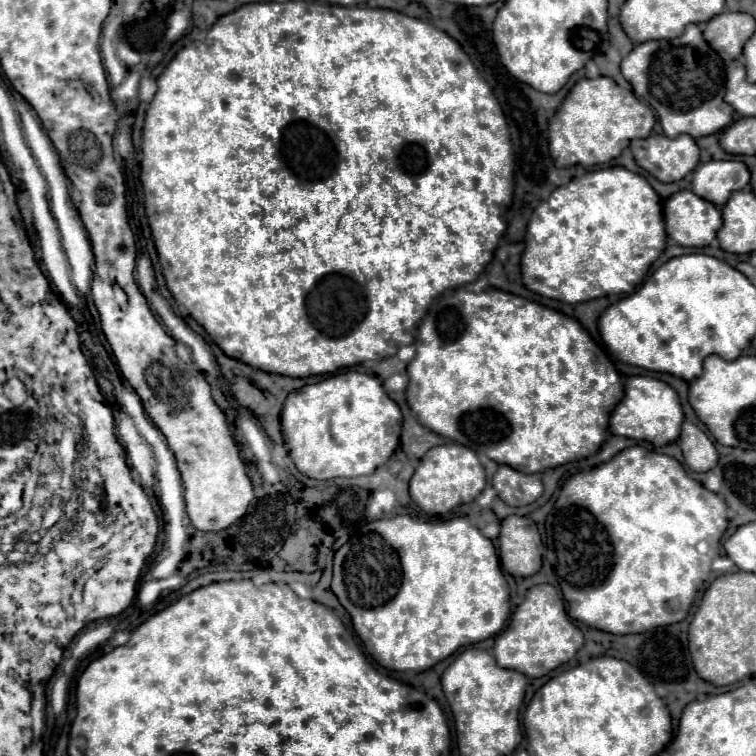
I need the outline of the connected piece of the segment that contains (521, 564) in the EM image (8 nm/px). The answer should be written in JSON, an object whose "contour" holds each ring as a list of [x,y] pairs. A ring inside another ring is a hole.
{"contour":[[[507,516],[497,538],[499,558],[511,576],[533,576],[541,570],[541,536],[527,516]]]}

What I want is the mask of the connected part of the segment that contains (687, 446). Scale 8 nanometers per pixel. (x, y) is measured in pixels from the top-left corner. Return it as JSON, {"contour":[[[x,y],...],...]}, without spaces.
{"contour":[[[691,422],[683,424],[679,446],[683,450],[685,462],[693,472],[707,472],[717,466],[717,450],[709,436]]]}

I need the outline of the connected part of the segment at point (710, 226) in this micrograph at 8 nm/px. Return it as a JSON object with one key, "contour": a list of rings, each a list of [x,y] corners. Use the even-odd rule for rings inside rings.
{"contour":[[[691,190],[667,198],[663,214],[669,238],[689,248],[709,246],[717,236],[717,228],[721,228],[721,212],[715,204],[701,200]]]}

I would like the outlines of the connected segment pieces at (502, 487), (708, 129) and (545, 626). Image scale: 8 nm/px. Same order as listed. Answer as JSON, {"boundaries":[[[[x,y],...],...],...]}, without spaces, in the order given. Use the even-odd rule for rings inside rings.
{"boundaries":[[[[499,466],[491,484],[509,506],[527,506],[543,494],[541,474],[523,474],[511,466]]],[[[689,24],[685,34],[673,40],[635,44],[631,54],[621,62],[621,72],[633,86],[635,96],[655,108],[663,132],[669,138],[679,134],[693,138],[709,136],[723,130],[733,120],[733,108],[723,102],[723,62],[717,52],[705,44],[697,24]]],[[[537,584],[533,586],[523,604],[511,616],[507,628],[495,638],[493,654],[501,668],[513,668],[523,672],[529,678],[541,678],[555,670],[559,664],[569,662],[577,650],[583,646],[581,630],[569,620],[565,612],[565,604],[557,590],[551,584]]]]}

